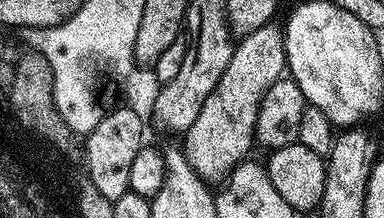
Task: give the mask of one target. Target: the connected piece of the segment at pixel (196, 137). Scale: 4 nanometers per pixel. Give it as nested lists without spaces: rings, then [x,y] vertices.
[[[271,22],[260,26],[260,30],[252,30],[252,34],[235,43],[228,70],[224,70],[220,82],[216,82],[216,90],[208,94],[196,122],[185,129],[186,160],[207,182],[214,181],[216,176],[225,177],[235,165],[251,155],[250,147],[255,147],[256,122],[262,99],[287,71],[284,32],[276,25]]]

